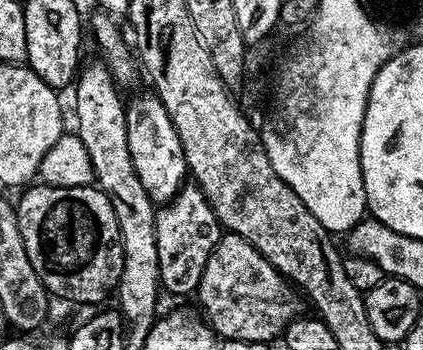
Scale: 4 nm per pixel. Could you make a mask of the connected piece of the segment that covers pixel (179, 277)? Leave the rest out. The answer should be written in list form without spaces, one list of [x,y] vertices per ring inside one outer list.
[[[184,186],[155,213],[155,245],[159,259],[159,283],[171,296],[187,296],[198,289],[205,262],[221,235],[219,219],[198,186]]]

